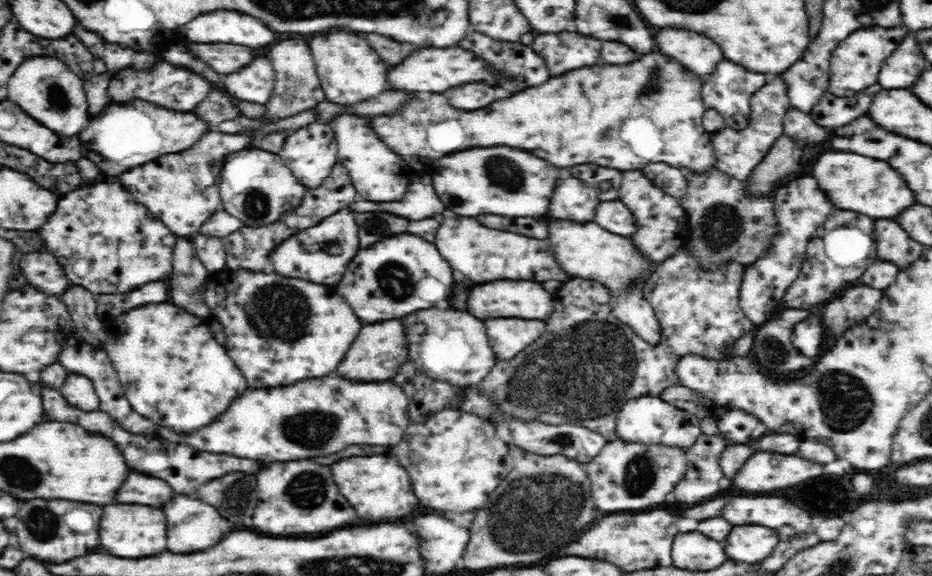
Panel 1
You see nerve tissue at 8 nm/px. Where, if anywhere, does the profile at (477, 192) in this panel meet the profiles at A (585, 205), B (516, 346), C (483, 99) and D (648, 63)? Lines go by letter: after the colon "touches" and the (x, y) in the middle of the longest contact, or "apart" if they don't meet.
A: touches (554, 195)
B: apart
C: apart
D: touches (508, 145)

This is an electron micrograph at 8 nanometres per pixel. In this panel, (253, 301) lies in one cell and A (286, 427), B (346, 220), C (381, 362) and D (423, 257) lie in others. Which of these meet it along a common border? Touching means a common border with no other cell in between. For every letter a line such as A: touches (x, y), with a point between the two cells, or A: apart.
A: touches (293, 382)
B: touches (302, 279)
C: touches (350, 348)
D: touches (349, 305)

